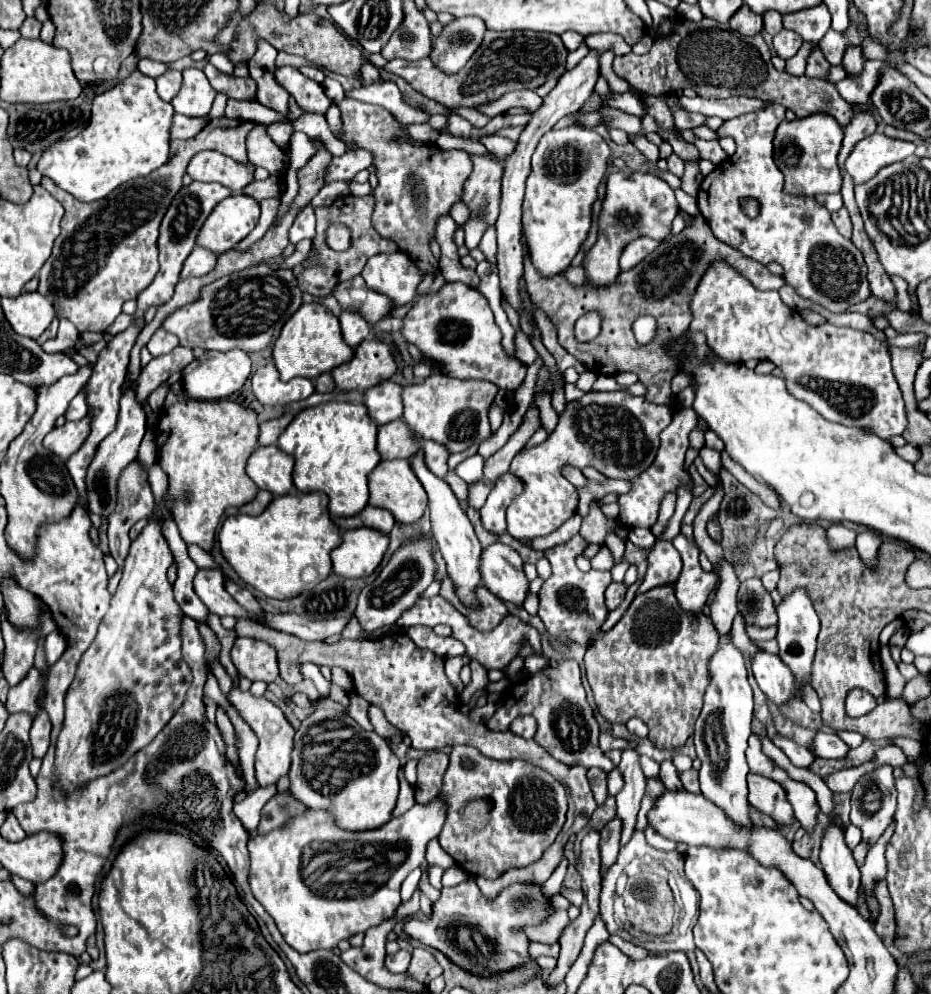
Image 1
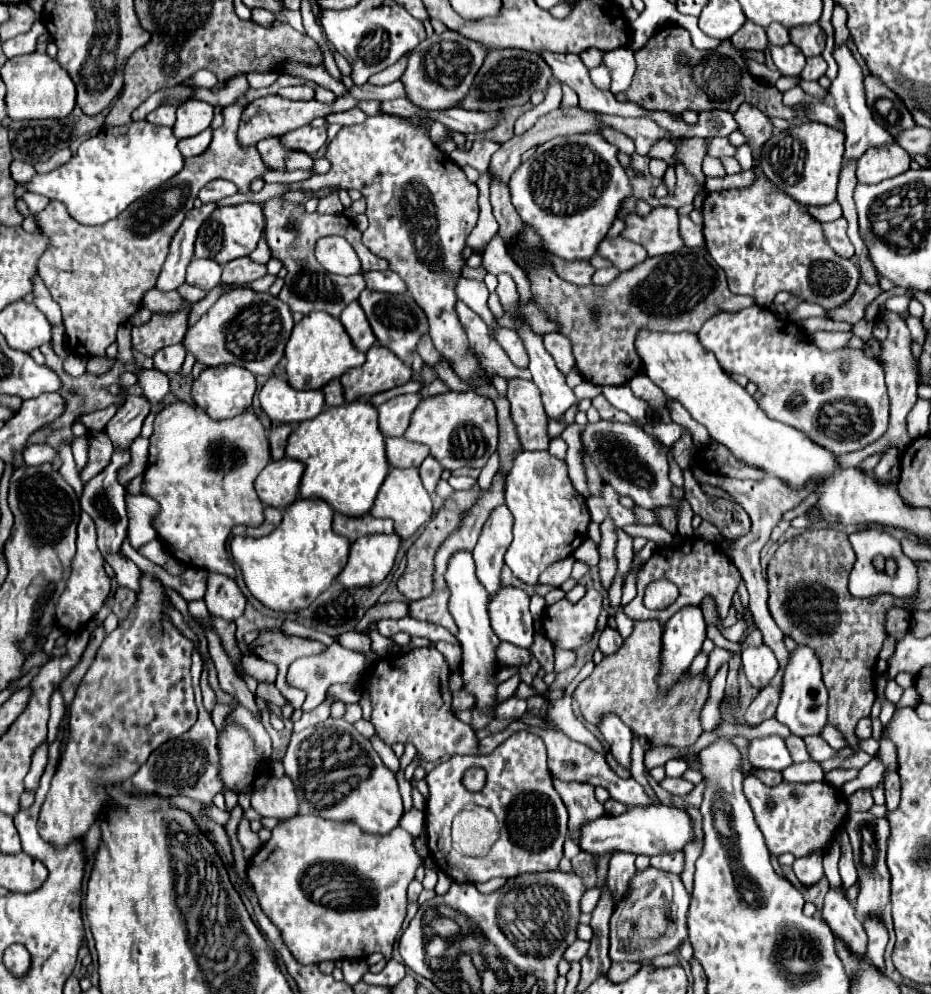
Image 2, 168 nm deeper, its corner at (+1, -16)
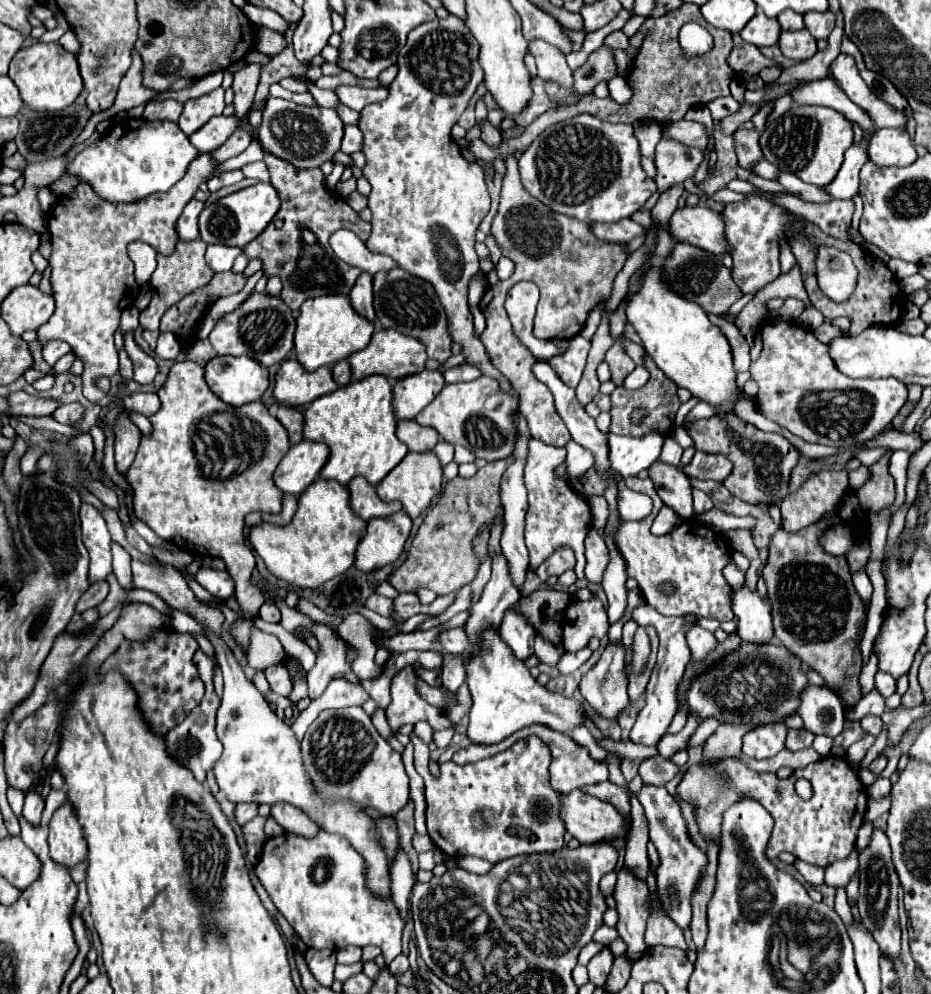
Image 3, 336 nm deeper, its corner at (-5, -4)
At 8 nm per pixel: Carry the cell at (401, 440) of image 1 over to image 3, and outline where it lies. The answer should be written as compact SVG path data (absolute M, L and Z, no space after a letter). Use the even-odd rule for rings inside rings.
M399 420L395 434L411 452L431 452L439 440L433 428L419 426L415 420Z

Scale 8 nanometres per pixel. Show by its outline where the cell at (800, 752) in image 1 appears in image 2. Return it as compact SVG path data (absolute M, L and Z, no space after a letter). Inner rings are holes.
M765 736L749 742L749 762L755 770L783 770L793 760L783 738Z

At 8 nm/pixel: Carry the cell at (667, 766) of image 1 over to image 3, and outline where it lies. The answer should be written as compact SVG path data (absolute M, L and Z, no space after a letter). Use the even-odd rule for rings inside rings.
M603 740L599 742L605 750L619 754L619 758L627 756L627 758L639 758L639 760L647 760L653 756L659 756L657 746L643 746L643 744L635 744L635 742L613 742L613 740Z

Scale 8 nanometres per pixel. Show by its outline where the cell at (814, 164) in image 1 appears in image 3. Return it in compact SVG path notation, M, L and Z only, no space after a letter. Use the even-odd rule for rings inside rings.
M793 106L761 132L759 144L763 158L781 172L791 172L807 184L825 188L835 178L835 172L839 172L843 152L853 144L853 130L851 122L837 110L825 106Z

